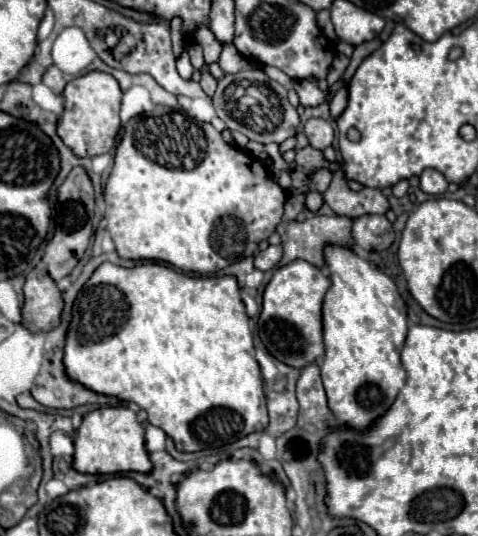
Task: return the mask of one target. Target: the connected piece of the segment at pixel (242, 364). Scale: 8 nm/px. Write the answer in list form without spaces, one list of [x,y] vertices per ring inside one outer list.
[[[102,263],[90,281],[80,291],[74,309],[72,309],[72,323],[66,335],[66,349],[64,349],[64,365],[68,369],[68,377],[76,377],[82,385],[88,385],[88,389],[96,389],[96,393],[102,395],[114,395],[124,401],[134,401],[138,407],[146,409],[148,421],[160,429],[166,431],[174,439],[174,445],[178,451],[202,451],[202,449],[218,449],[224,445],[230,445],[254,431],[264,431],[268,427],[268,409],[266,409],[266,397],[264,397],[264,381],[260,375],[260,365],[256,361],[256,349],[250,339],[250,327],[248,327],[248,315],[246,307],[240,297],[240,287],[236,277],[208,277],[208,275],[186,275],[182,271],[176,271],[166,265],[158,263],[144,263],[132,269],[118,267],[112,263]]]

